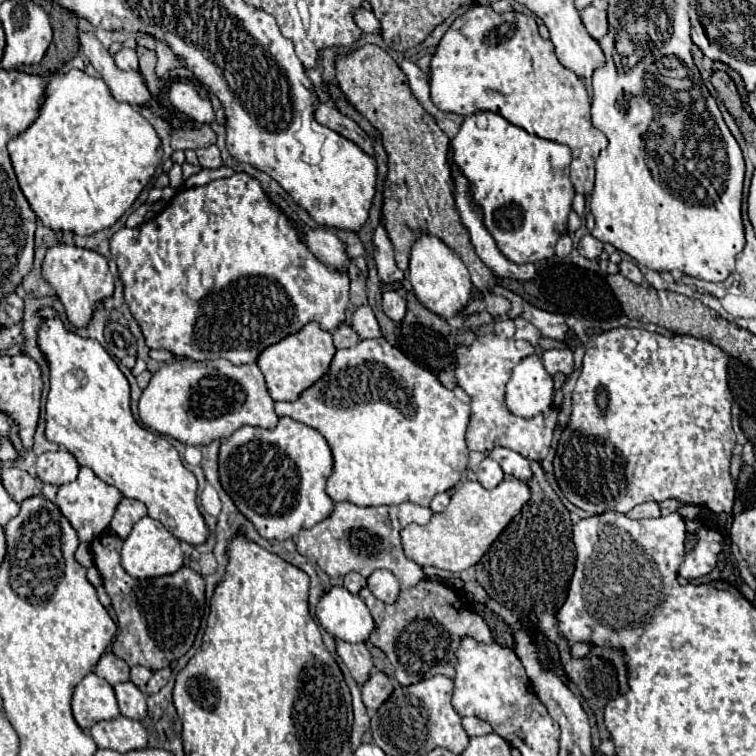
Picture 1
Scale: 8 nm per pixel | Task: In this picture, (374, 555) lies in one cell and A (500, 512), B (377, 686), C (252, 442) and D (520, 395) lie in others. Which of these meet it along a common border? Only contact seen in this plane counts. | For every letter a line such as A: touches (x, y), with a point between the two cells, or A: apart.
A: touches (406, 554)
B: apart
C: touches (315, 523)
D: apart

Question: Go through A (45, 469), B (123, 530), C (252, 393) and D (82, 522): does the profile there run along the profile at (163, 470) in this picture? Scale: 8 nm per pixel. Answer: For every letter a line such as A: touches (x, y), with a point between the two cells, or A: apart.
A: touches (72, 455)
B: touches (138, 501)
C: touches (156, 432)
D: touches (102, 480)

